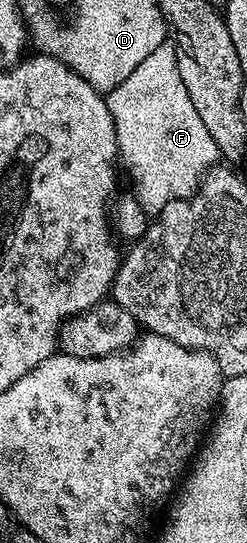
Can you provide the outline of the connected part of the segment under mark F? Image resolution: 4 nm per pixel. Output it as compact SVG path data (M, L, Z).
M166 42L156 48L118 88L107 91L105 98L115 120L117 149L132 170L140 204L148 210L159 210L166 203L192 195L208 170L219 161L220 153L182 83L175 47Z

